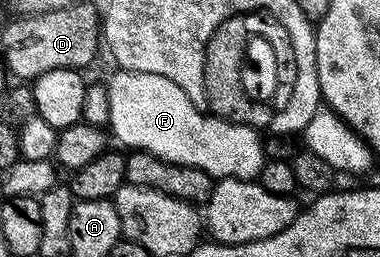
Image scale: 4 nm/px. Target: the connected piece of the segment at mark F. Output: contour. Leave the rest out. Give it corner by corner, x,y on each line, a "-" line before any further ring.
119,69
106,82
109,95
109,129
126,148
160,157
163,161
197,167
213,179
232,177
242,181
258,178
265,160
264,138
260,130
245,125
234,125
211,116
200,106
194,105
165,75
134,73

